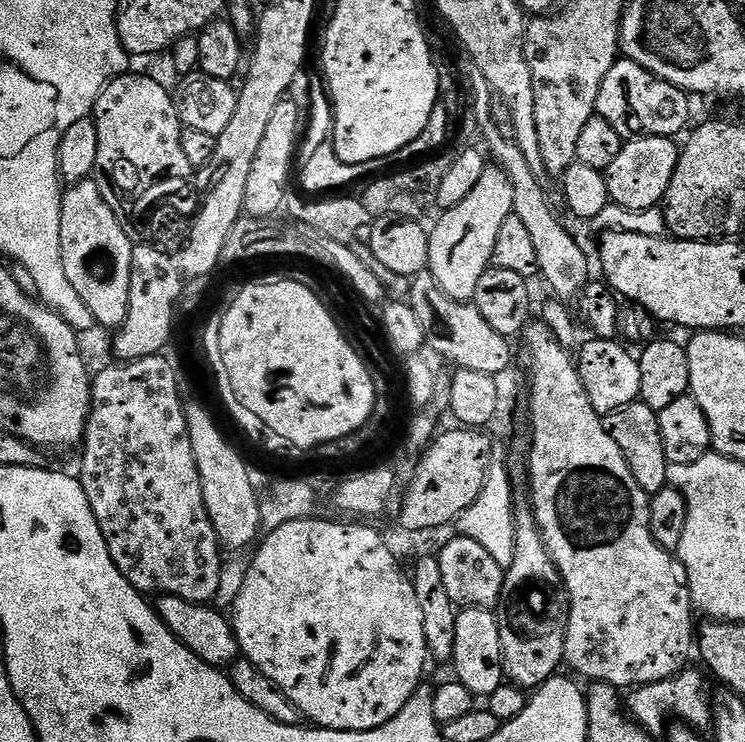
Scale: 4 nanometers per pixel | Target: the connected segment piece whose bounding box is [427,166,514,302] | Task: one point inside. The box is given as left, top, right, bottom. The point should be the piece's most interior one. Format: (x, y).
(461, 247)

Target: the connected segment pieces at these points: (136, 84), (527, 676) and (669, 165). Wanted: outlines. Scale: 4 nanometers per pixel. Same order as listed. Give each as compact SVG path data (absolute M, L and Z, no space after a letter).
M125 74L116 76L100 92L94 109L94 121L98 134L98 156L94 171L94 179L98 190L102 190L102 198L110 206L110 210L119 213L122 206L131 205L143 192L150 190L159 180L170 178L189 179L194 169L182 151L182 125L178 118L176 102L171 91L168 92L152 76L132 76Z
M517 495L514 562L504 573L500 603L494 611L502 638L504 675L517 688L535 690L557 675L559 664L565 663L564 643L570 614L570 602L560 571L554 566L548 548L536 524L536 513L527 495Z
M637 136L625 143L622 154L609 166L608 178L608 199L611 203L617 204L626 210L646 210L657 207L663 201L666 190L670 186L670 178L674 178L676 163L680 157L680 148L675 139L666 136Z

